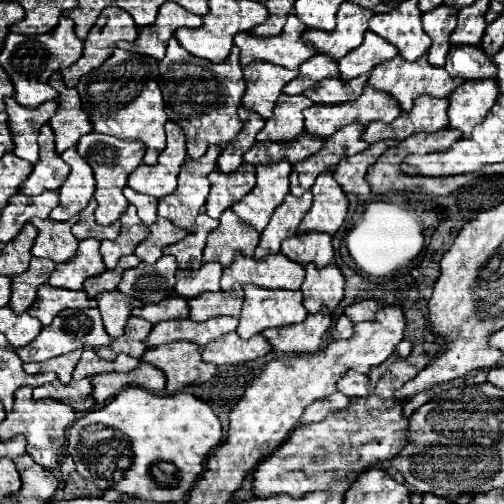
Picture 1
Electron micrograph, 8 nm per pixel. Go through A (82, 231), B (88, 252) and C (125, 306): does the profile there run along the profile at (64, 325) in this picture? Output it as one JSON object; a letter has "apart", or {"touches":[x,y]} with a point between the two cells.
{"A":"apart","B":"apart","C":{"touches":[103,324]}}

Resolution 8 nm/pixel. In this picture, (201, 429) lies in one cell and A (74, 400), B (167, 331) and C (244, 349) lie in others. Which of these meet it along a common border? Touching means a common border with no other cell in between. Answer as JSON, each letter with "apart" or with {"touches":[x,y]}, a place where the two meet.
{"A":{"touches":[88,410]},"B":"apart","C":"apart"}

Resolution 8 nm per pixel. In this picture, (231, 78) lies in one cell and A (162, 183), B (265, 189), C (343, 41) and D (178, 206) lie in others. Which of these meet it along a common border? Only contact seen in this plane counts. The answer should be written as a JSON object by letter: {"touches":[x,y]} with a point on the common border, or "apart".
{"A":{"touches":[183,132]},"B":"apart","C":"apart","D":{"touches":[205,151]}}

